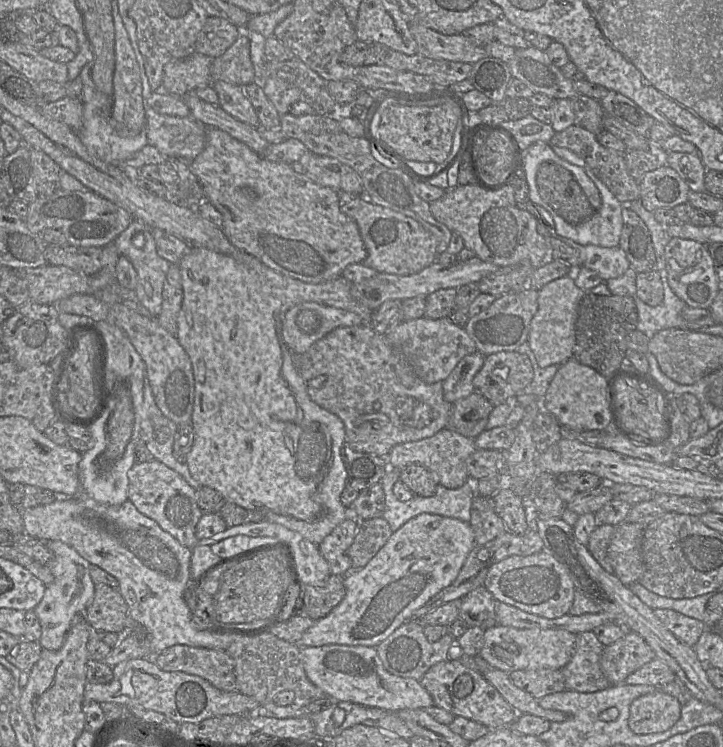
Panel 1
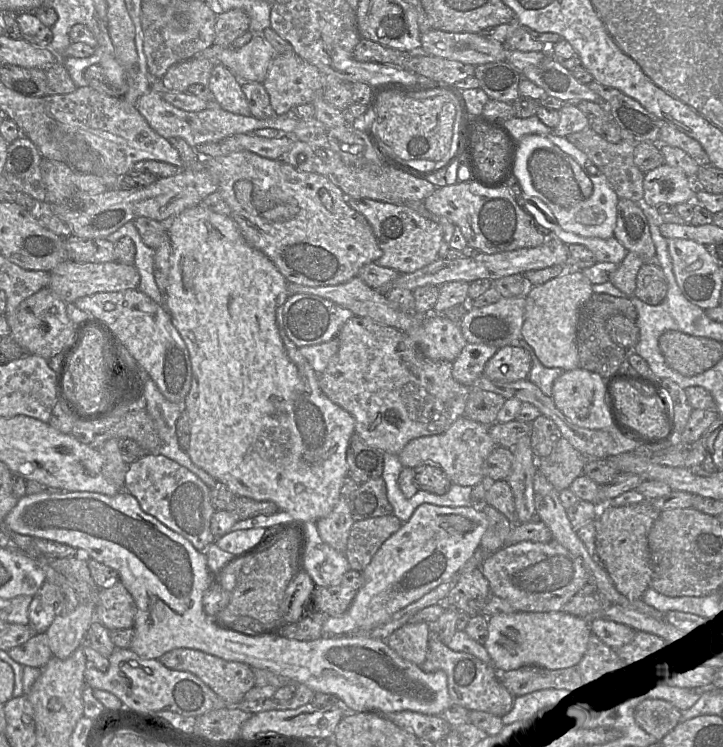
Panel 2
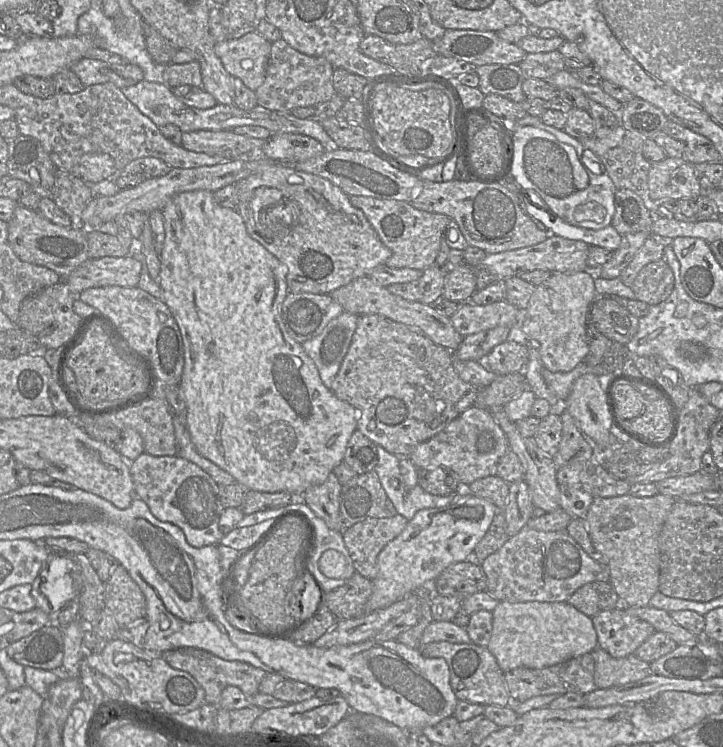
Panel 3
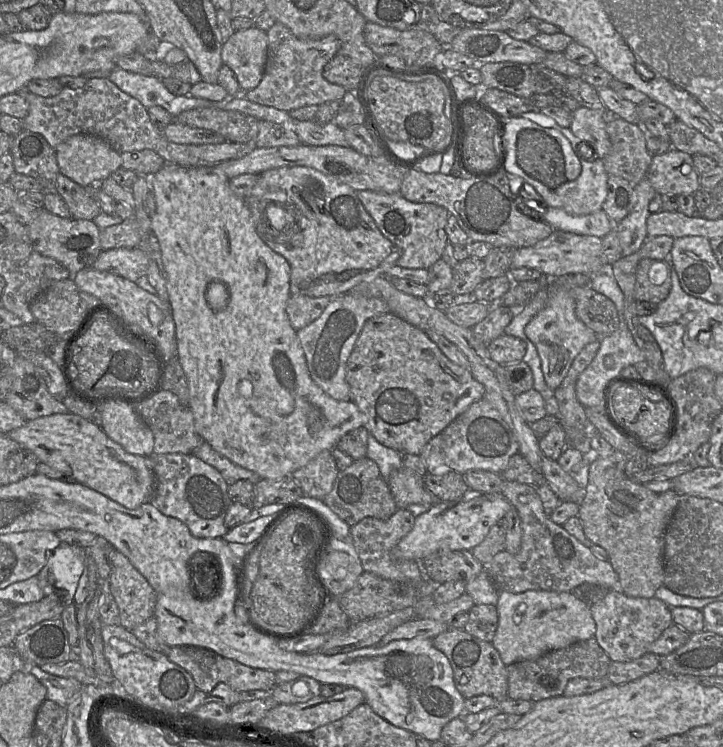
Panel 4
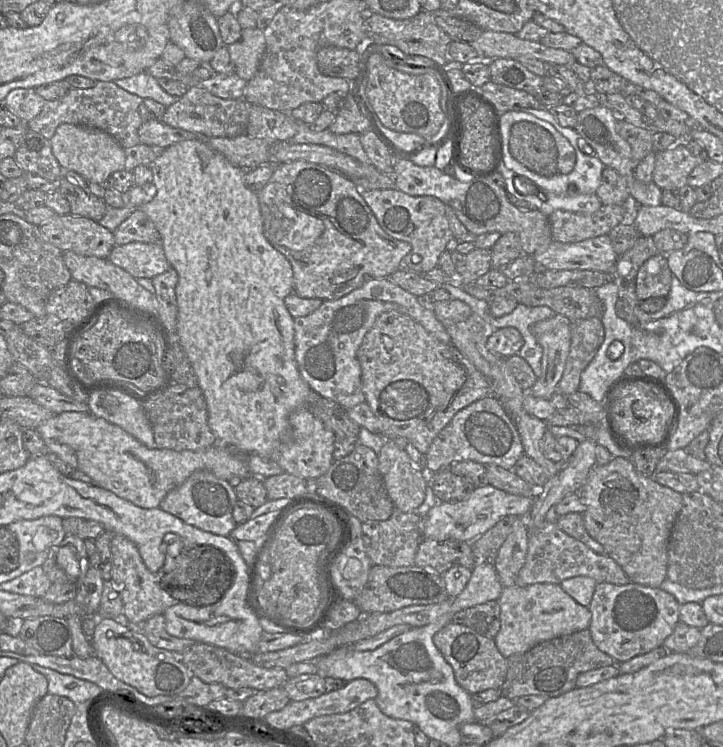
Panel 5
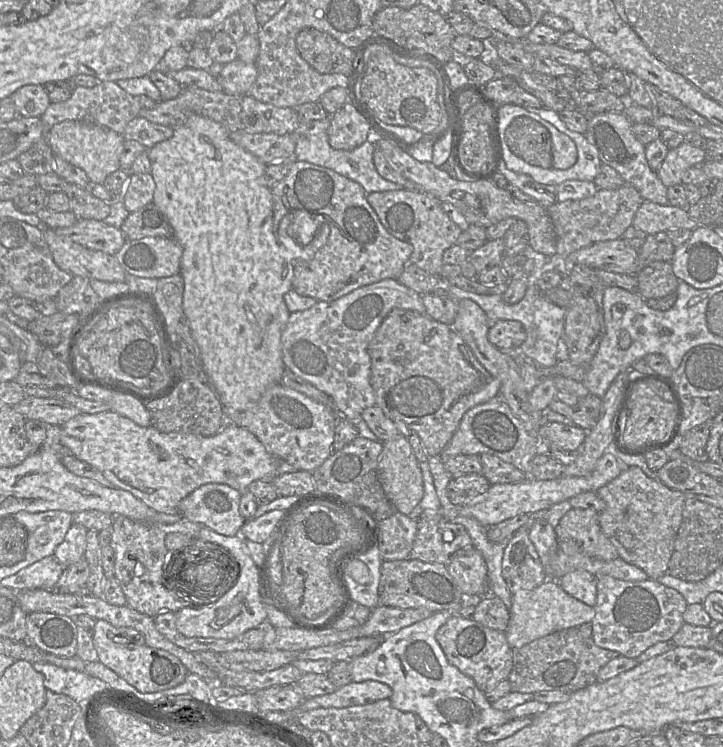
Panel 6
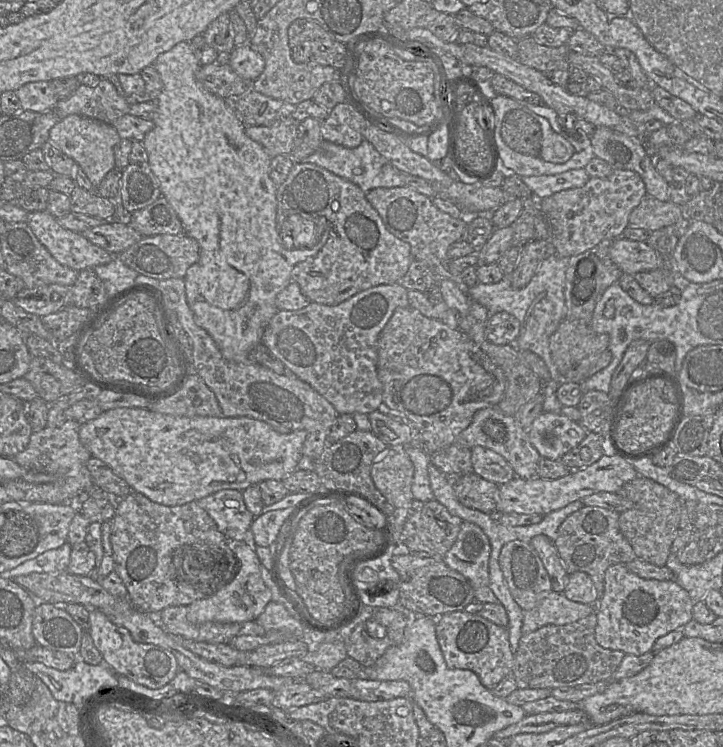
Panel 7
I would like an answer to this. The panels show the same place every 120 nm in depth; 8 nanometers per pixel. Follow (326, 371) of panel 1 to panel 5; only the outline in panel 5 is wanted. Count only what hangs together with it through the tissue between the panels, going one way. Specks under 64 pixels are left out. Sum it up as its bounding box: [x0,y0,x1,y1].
[357,311,492,454]

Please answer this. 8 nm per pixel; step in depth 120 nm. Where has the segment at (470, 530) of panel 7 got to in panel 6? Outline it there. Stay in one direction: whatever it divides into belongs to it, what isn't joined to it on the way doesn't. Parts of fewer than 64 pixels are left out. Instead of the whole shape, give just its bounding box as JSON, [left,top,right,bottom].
[447,548,489,596]

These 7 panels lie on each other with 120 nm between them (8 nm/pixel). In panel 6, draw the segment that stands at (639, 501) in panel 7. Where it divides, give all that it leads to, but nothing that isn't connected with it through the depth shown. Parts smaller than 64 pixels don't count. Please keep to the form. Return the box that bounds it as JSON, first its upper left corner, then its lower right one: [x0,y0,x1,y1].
[596,466,687,580]

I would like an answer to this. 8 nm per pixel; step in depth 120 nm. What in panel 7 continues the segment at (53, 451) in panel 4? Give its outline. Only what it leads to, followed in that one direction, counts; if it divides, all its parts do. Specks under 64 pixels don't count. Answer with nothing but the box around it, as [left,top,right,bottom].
[79,408,307,506]

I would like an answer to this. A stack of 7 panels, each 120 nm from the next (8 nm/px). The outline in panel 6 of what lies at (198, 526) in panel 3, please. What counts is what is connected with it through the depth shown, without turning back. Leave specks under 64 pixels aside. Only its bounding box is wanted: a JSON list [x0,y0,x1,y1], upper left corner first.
[178,484,246,536]

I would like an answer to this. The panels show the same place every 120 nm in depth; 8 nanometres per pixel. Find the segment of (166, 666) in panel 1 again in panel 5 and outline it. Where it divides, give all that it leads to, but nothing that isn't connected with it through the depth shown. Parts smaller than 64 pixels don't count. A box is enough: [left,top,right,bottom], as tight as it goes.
[176,643,289,690]

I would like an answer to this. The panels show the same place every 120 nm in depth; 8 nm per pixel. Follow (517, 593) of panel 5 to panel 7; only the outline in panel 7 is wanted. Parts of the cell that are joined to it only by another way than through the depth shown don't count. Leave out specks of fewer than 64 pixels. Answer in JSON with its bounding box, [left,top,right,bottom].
[522,591,595,635]

